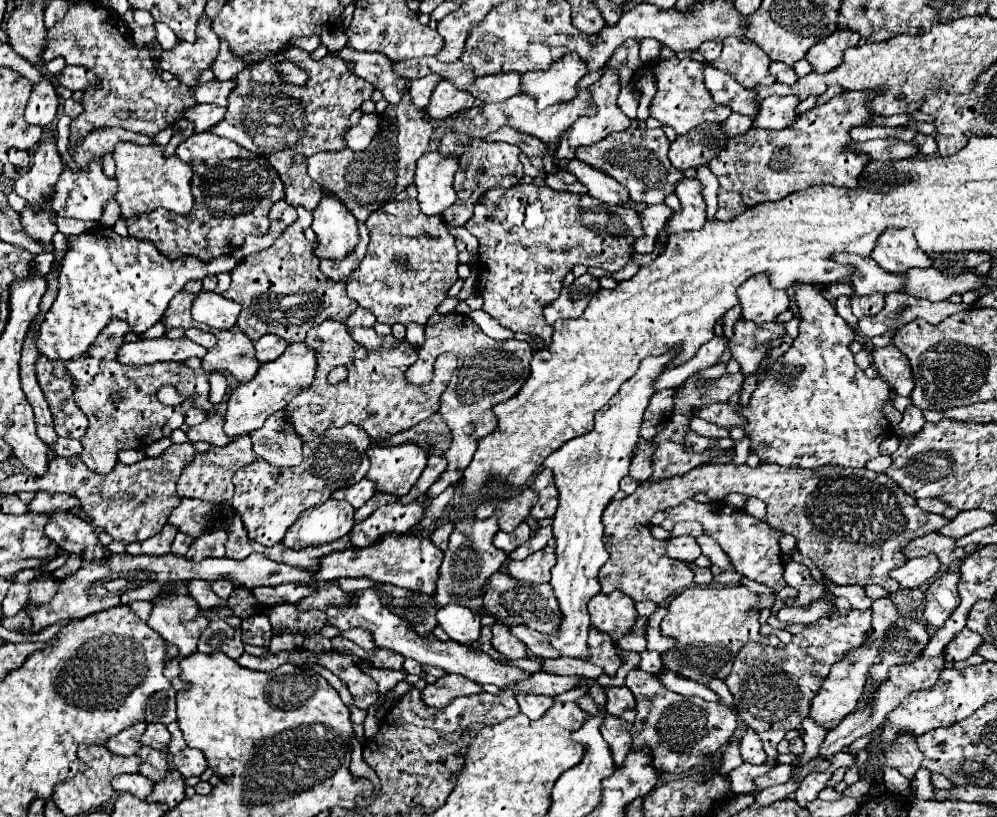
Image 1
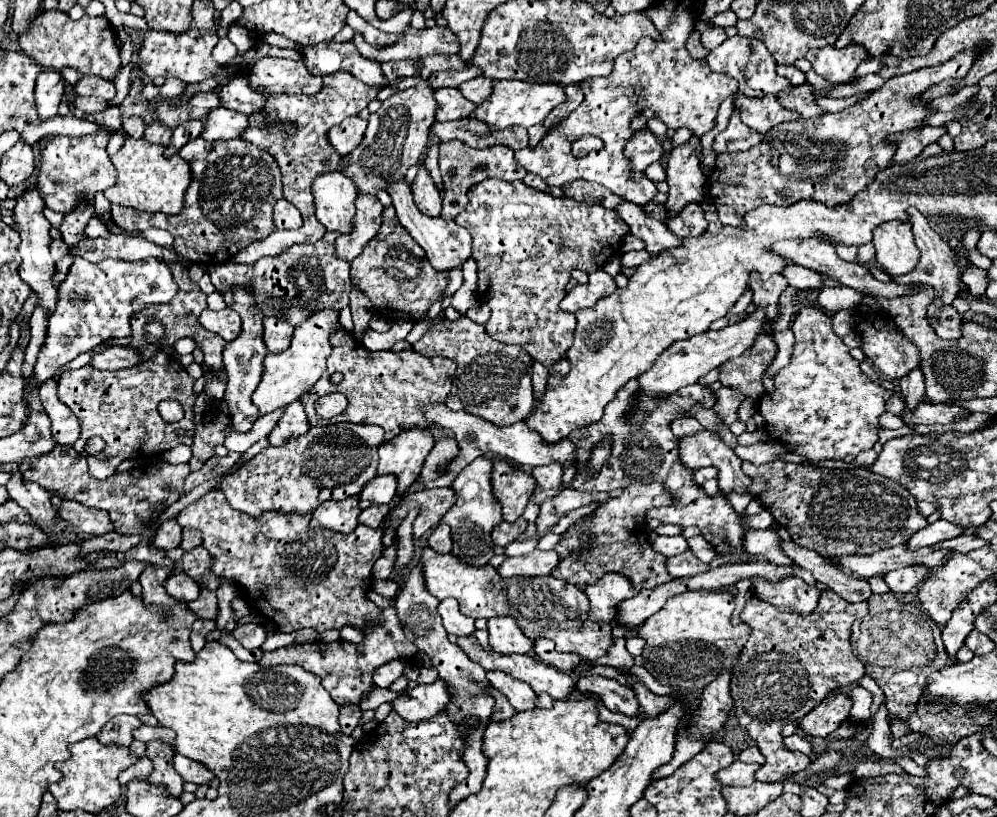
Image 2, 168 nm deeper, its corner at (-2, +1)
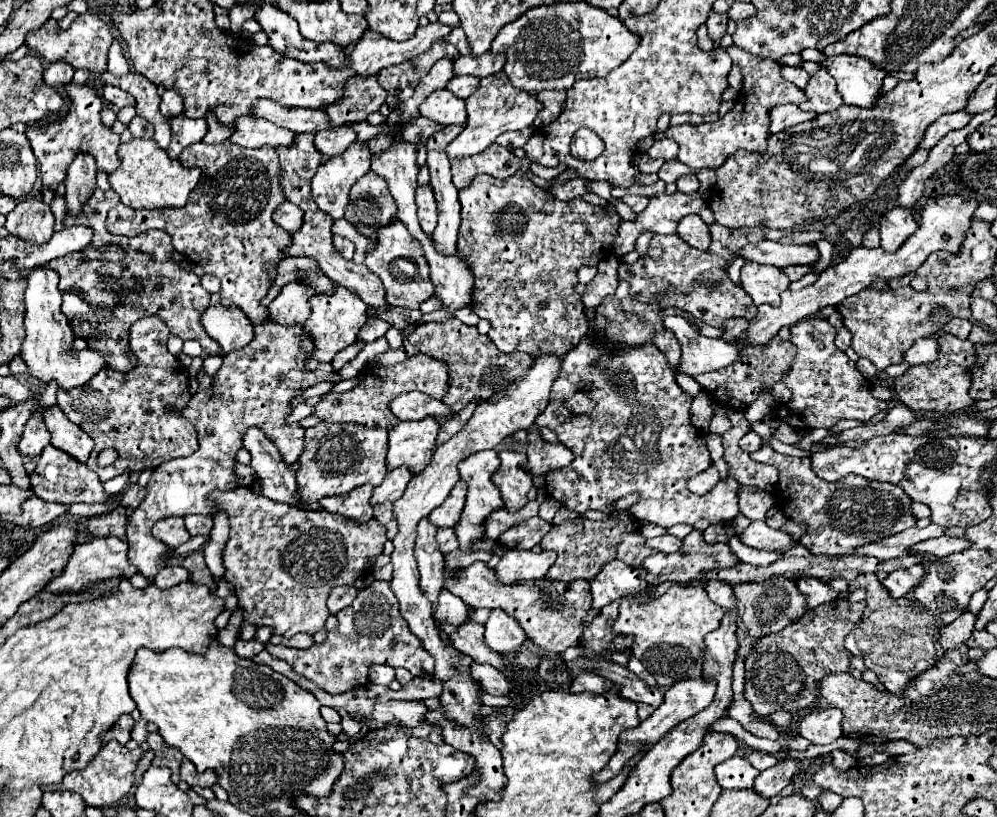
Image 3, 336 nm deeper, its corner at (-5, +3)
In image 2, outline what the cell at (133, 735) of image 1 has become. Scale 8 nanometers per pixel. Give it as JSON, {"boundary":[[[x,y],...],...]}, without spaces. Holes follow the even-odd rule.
{"boundary":[[[118,715],[114,719],[110,719],[102,731],[96,735],[98,741],[102,743],[116,743],[116,745],[124,745],[130,747],[130,743],[134,741],[132,731],[138,729],[142,725],[142,721],[138,717],[132,715]]]}

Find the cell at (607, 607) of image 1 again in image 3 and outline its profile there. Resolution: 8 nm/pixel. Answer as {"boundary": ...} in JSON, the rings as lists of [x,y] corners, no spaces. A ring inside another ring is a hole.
{"boundary":[[[617,559],[609,561],[591,581],[593,609],[601,609],[617,599],[641,593],[645,589],[647,589],[647,581],[643,567],[631,567]]]}

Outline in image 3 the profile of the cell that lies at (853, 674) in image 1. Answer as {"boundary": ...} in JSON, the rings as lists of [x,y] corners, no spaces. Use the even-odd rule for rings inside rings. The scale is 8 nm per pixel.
{"boundary":[[[825,709],[825,711],[811,711],[799,723],[799,735],[811,741],[813,745],[827,745],[833,743],[843,735],[841,731],[841,711],[839,709]]]}

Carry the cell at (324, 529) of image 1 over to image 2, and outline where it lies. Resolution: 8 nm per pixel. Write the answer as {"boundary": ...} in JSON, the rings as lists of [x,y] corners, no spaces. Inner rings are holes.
{"boundary":[[[346,497],[342,501],[324,501],[316,507],[310,519],[312,529],[330,529],[336,533],[352,533],[358,525],[358,497]]]}

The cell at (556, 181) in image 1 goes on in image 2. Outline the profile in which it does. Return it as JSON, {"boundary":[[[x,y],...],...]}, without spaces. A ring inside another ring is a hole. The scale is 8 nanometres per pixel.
{"boundary":[[[572,181],[570,185],[562,187],[564,197],[570,197],[574,201],[584,201],[584,203],[598,203],[602,207],[614,209],[618,203],[622,203],[622,197],[610,193],[604,185],[590,183],[590,181]]]}

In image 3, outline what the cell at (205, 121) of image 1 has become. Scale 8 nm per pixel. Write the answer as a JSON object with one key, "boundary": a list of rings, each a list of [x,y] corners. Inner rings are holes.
{"boundary":[[[241,117],[237,119],[235,125],[235,133],[231,135],[229,141],[241,145],[241,147],[249,147],[249,149],[261,149],[263,145],[269,147],[279,147],[279,145],[293,145],[295,143],[295,135],[293,131],[285,131],[283,127],[277,127],[265,119],[257,119],[257,117]]]}

